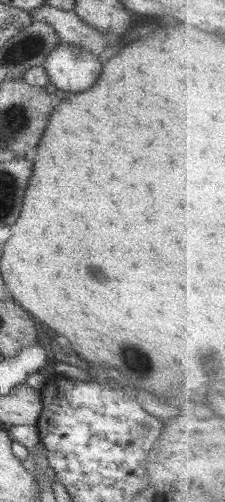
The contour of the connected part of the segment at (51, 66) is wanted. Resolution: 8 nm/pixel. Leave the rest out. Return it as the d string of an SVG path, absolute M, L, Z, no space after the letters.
M69 43L55 47L42 66L57 90L83 93L91 89L102 70L104 59Z

